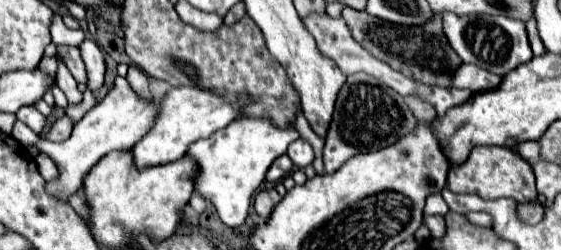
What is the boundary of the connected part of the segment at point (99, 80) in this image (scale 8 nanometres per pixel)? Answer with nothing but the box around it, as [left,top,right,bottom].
[81,39,105,91]

